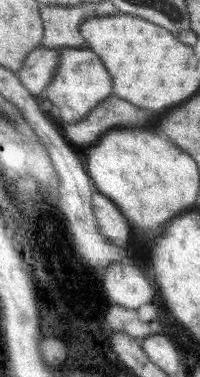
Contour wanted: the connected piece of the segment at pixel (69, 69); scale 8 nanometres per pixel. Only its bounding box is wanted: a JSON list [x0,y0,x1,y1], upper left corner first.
[40,48,112,123]

